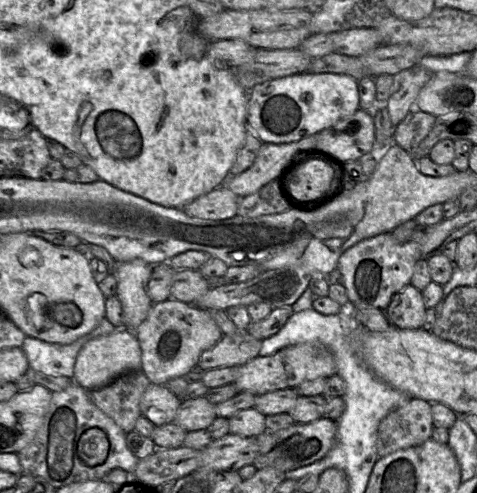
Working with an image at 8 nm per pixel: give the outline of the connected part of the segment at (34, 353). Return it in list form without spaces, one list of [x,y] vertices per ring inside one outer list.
[[[104,317],[91,332],[70,344],[48,343],[26,336],[22,349],[33,370],[47,375],[73,379],[76,358],[83,345],[94,338],[108,335],[115,329],[112,323]]]

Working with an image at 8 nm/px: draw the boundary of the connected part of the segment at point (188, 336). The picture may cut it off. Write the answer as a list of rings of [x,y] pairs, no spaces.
[[[174,298],[153,303],[146,319],[135,330],[141,348],[141,371],[149,382],[164,385],[176,377],[183,377],[197,366],[201,354],[213,347],[223,333],[207,309]]]

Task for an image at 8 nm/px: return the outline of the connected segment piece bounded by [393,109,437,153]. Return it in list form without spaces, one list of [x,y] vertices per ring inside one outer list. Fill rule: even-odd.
[[[413,109],[395,128],[393,142],[410,153],[429,134],[437,117]]]

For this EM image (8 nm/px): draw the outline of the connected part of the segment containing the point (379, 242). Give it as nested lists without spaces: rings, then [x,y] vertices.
[[[383,233],[347,249],[340,256],[336,269],[342,274],[342,284],[352,307],[386,310],[393,296],[411,284],[414,266],[420,258],[423,257],[418,243],[400,243],[391,233]]]

